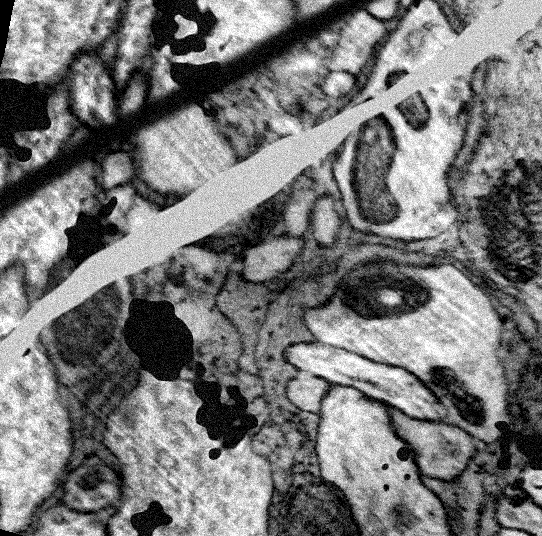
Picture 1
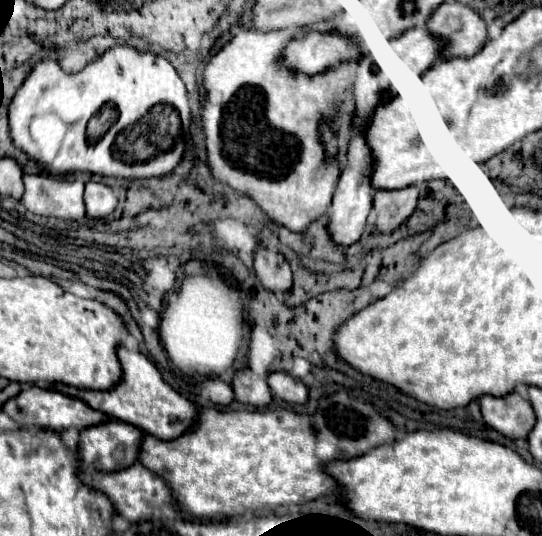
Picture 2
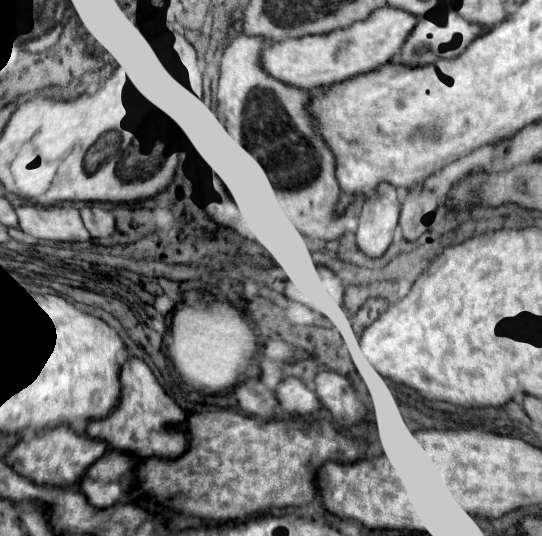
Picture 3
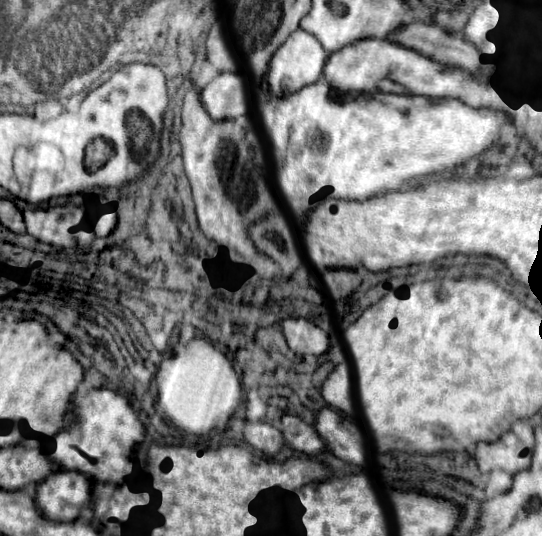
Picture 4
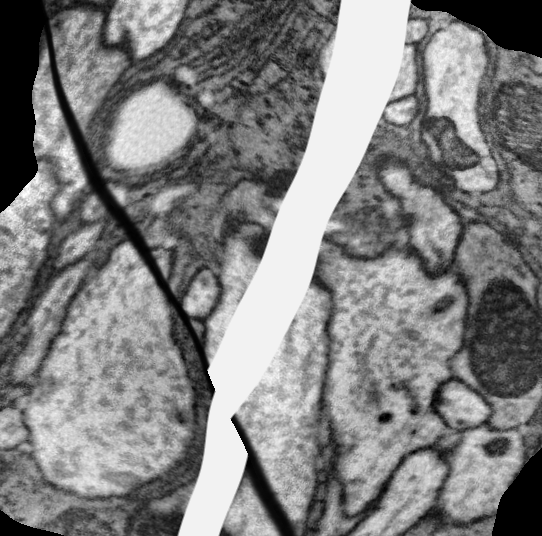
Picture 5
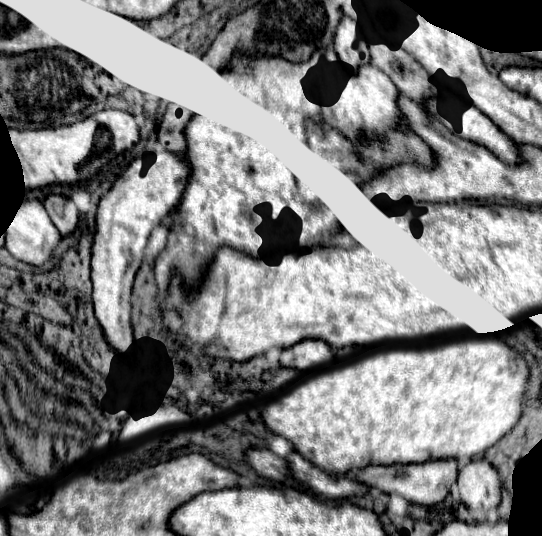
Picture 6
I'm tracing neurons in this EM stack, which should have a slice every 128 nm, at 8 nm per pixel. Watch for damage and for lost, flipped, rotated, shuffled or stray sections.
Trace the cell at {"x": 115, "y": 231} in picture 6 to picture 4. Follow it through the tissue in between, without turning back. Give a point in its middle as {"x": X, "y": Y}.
{"x": 230, "y": 95}

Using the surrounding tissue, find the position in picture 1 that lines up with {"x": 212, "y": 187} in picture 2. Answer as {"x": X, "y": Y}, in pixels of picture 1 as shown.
{"x": 333, "y": 220}

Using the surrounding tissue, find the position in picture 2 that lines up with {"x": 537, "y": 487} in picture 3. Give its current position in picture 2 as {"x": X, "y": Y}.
{"x": 485, "y": 500}

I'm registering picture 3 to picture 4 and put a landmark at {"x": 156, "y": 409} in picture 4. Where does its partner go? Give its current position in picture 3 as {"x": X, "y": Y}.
{"x": 161, "y": 379}

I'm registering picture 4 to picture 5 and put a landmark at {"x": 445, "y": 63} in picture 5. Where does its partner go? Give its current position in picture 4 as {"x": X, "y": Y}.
{"x": 25, "y": 163}

